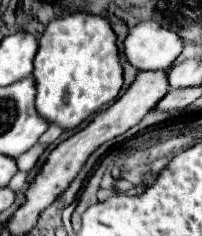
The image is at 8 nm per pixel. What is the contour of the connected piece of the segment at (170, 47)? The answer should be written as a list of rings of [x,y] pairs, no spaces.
[[[148,20],[130,28],[124,40],[124,56],[136,70],[164,70],[168,68],[184,44],[176,32]]]

